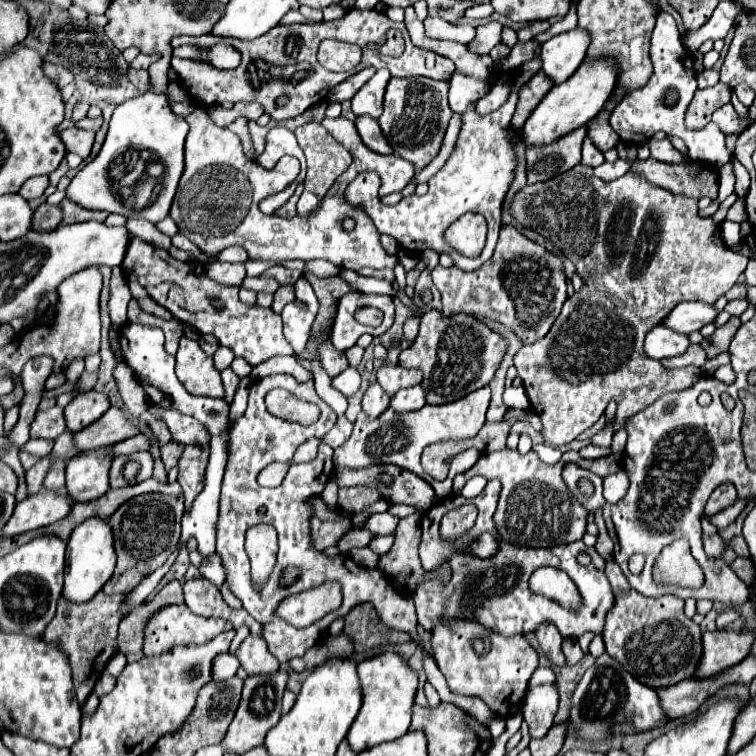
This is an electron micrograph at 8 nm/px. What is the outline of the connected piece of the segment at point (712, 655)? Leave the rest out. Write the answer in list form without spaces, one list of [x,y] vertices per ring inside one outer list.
[[[715,630],[703,634],[703,664],[699,664],[699,678],[715,676],[721,670],[739,664],[747,658],[753,646],[753,632]]]

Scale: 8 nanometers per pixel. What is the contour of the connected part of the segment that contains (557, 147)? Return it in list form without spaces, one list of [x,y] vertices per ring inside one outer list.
[[[587,126],[561,136],[545,146],[527,146],[527,180],[529,184],[545,182],[561,172],[571,170],[581,162],[581,144],[587,136]]]

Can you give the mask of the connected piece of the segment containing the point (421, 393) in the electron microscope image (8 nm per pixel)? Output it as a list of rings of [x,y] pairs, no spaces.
[[[421,384],[399,390],[393,398],[391,398],[391,408],[395,412],[411,412],[411,410],[419,410],[425,406],[425,390]]]

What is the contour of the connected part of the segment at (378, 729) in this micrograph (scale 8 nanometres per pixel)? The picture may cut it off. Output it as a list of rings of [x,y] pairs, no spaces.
[[[383,652],[357,664],[357,674],[363,686],[363,706],[347,734],[355,752],[363,752],[377,744],[395,740],[409,730],[411,708],[417,694],[417,672],[397,652]]]

